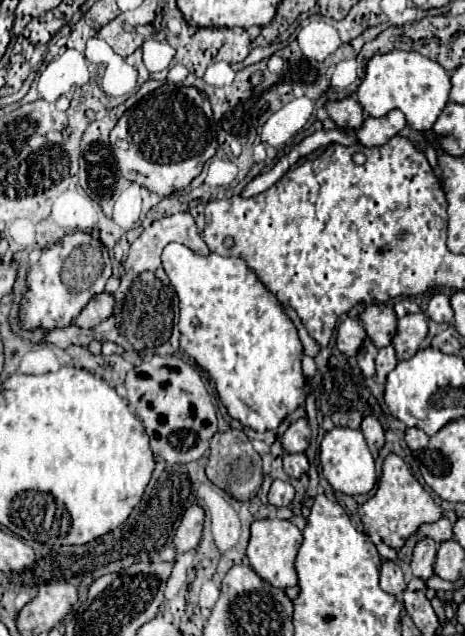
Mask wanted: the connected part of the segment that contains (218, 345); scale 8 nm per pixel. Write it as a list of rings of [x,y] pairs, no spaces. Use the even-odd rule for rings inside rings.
[[[171,242],[165,246],[161,262],[179,296],[179,342],[183,354],[209,372],[231,418],[257,432],[277,428],[287,414],[305,402],[305,376],[301,370],[303,346],[297,328],[281,310],[279,300],[259,282],[259,278],[255,278],[255,274],[251,274],[251,270],[247,270],[247,264],[241,258],[225,258],[219,254],[199,256],[191,248]]]

